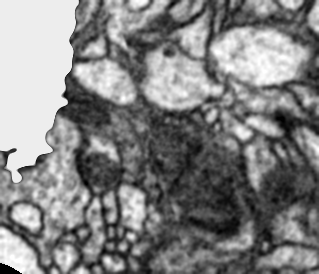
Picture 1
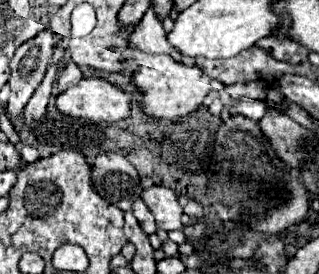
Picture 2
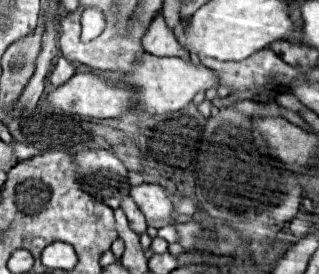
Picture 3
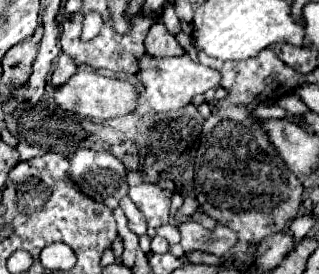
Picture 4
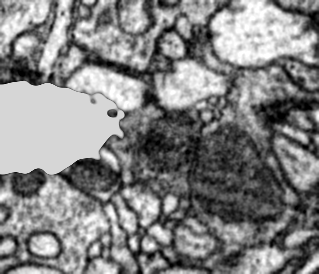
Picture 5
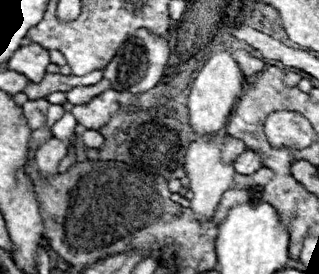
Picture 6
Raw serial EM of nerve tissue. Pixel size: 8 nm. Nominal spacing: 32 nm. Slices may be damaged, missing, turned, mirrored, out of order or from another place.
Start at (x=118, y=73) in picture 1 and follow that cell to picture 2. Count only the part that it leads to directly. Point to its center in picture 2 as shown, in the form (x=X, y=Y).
(x=94, y=100)

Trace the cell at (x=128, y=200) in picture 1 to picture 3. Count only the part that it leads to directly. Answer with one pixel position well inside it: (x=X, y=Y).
(x=153, y=200)

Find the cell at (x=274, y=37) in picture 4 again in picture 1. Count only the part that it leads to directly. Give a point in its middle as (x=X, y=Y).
(x=271, y=57)

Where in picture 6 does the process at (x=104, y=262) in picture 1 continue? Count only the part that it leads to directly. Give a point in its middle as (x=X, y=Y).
(x=35, y=113)

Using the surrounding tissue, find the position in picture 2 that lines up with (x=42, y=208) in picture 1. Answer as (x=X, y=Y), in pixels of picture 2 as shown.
(x=82, y=244)

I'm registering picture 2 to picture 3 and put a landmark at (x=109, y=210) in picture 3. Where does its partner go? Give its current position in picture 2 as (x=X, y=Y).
(x=119, y=213)

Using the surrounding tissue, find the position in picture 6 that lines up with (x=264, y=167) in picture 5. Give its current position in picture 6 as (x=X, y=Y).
(x=115, y=237)

